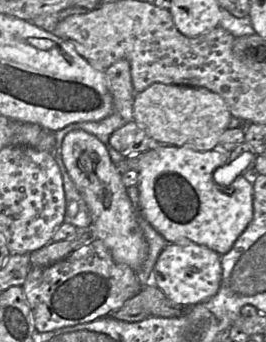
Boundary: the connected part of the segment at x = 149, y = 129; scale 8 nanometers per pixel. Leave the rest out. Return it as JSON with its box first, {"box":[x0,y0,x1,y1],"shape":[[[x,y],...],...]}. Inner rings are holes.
{"box":[133,83,232,151],"shape":[[[153,83],[133,99],[133,119],[154,142],[196,151],[213,150],[232,116],[224,99],[205,88]]]}

